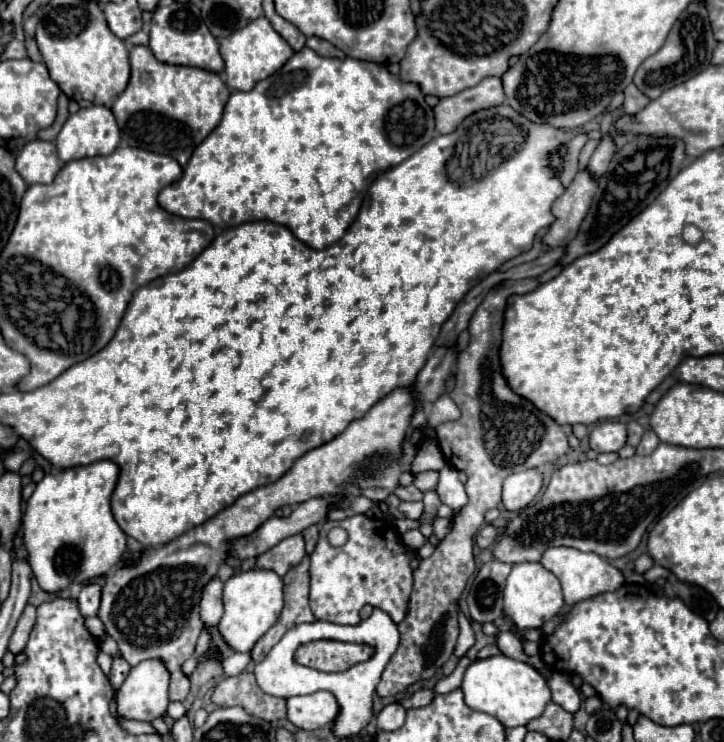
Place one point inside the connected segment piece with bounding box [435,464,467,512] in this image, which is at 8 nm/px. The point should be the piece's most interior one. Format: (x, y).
(450, 490)

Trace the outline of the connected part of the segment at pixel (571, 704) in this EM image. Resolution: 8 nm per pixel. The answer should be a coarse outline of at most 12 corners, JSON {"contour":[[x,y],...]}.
{"contour":[[551,672],[547,684],[555,704],[577,712],[579,692],[569,674]]}

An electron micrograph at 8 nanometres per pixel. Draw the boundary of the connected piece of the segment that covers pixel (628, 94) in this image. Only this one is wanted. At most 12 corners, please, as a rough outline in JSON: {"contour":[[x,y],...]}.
{"contour":[[635,84],[625,88],[627,114],[637,114],[649,98]]}

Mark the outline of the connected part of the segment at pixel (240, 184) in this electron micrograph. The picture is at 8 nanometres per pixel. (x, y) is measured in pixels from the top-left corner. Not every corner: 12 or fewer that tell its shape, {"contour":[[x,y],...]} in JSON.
{"contour":[[293,54],[159,206],[335,244],[435,138],[383,64]]}

